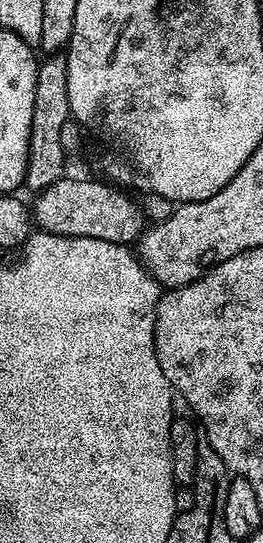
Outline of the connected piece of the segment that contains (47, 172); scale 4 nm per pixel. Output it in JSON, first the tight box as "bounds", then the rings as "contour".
{"bounds":[26,54,72,193],"contour":[[[51,54],[46,57],[39,66],[37,74],[37,86],[33,94],[33,122],[29,134],[29,162],[27,163],[26,187],[32,188],[32,193],[44,192],[53,182],[62,180],[68,171],[67,160],[69,154],[61,146],[61,130],[72,119],[71,107],[69,106],[69,74],[67,73],[67,57],[63,54]]]}

